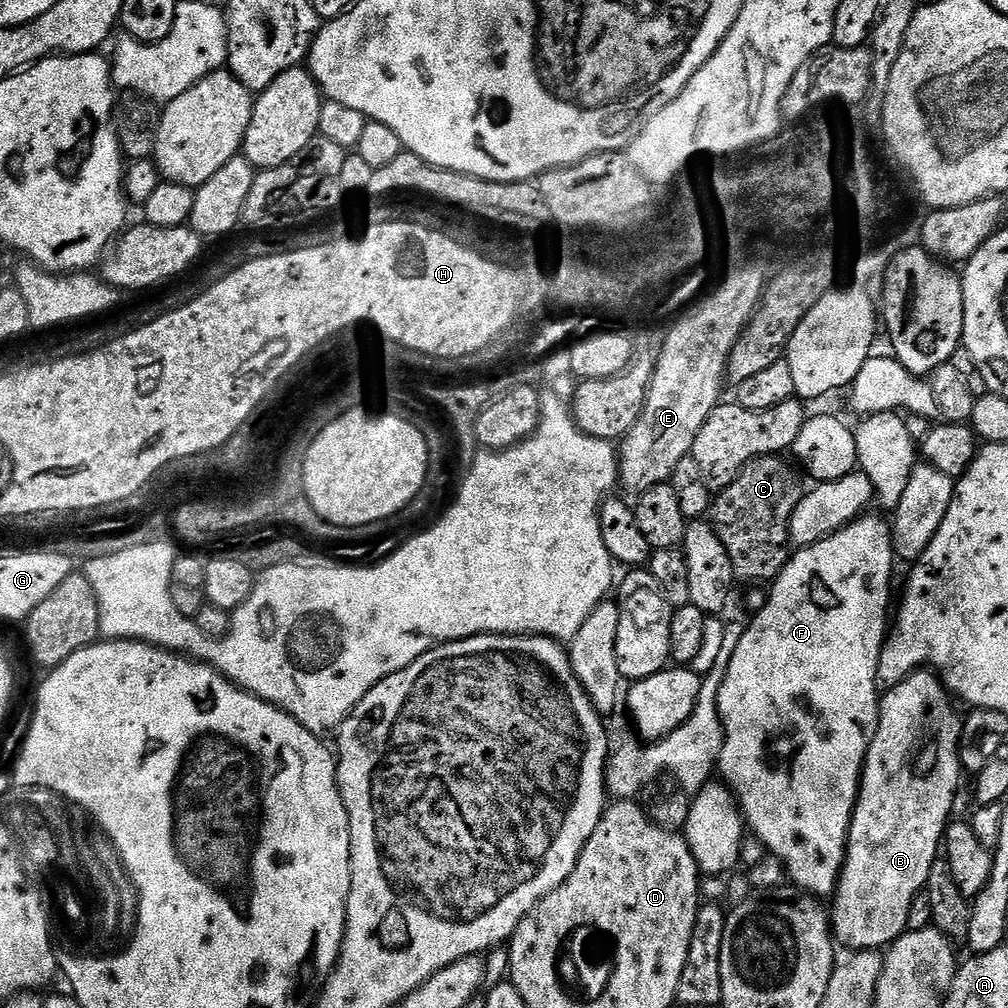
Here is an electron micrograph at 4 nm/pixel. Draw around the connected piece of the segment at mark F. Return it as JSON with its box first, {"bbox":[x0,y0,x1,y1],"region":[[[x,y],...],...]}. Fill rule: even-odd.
{"bbox":[718,514,894,898],"region":[[[865,514],[858,520],[852,521],[842,530],[838,530],[832,536],[828,536],[824,540],[814,542],[808,548],[802,548],[793,551],[789,555],[788,560],[784,563],[784,568],[778,573],[775,580],[771,581],[770,587],[767,589],[766,599],[761,606],[759,612],[751,617],[752,621],[747,621],[742,638],[738,642],[738,650],[734,650],[734,654],[730,658],[730,666],[726,670],[726,678],[722,678],[720,689],[718,690],[718,714],[720,715],[720,727],[722,729],[722,743],[720,745],[720,759],[718,761],[718,776],[723,783],[736,796],[736,803],[740,806],[740,813],[744,816],[744,823],[747,831],[751,835],[756,836],[764,843],[765,849],[771,855],[777,856],[784,864],[784,871],[787,879],[791,881],[795,887],[801,892],[808,893],[809,896],[817,898],[831,897],[836,890],[836,883],[840,881],[840,869],[844,866],[844,856],[848,853],[848,827],[852,821],[852,812],[856,809],[856,798],[860,794],[860,773],[864,770],[864,759],[868,757],[870,750],[870,742],[874,738],[874,734],[878,730],[878,718],[880,717],[880,696],[878,695],[878,685],[876,683],[876,671],[878,670],[878,662],[880,661],[880,652],[884,649],[886,643],[886,633],[890,628],[890,608],[888,612],[888,598],[890,596],[890,588],[892,586],[892,562],[894,563],[894,555],[892,553],[892,530],[889,521],[886,519],[879,520],[876,516]]]}

